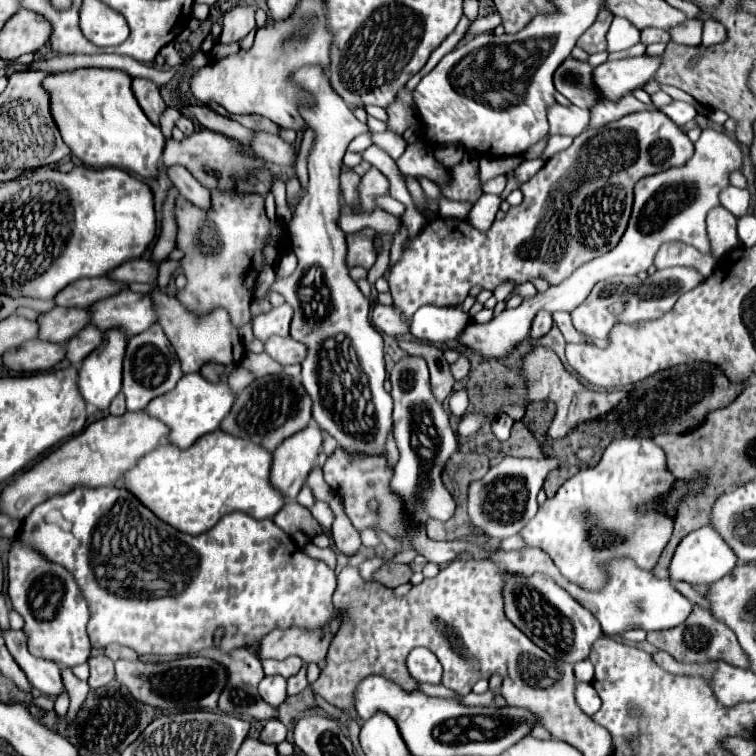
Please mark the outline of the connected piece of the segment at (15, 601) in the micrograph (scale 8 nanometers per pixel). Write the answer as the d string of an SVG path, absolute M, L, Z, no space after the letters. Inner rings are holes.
M15 546L9 552L9 598L13 610L19 612L25 620L23 632L27 636L27 646L33 656L51 660L59 666L71 668L87 662L91 644L85 632L89 620L89 608L85 606L85 596L77 584L73 584L73 576L65 572L59 564L49 564L49 560L41 558L29 546Z

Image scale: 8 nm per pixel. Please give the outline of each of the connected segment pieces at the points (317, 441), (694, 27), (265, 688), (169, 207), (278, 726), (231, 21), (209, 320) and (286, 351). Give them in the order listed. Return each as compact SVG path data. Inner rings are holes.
M309 424L305 432L297 432L297 436L291 436L273 452L269 482L285 500L295 500L303 488L319 456L321 442L323 438L317 424Z
M685 20L685 24L681 22L669 28L671 40L683 46L697 46L701 42L701 32L703 32L703 26L699 24L699 20Z
M269 676L269 678L263 678L259 682L259 696L273 708L279 708L287 694L285 694L285 688L287 688L287 680L281 678L281 676Z
M171 190L167 196L167 202L163 206L163 232L161 232L159 242L153 248L153 254L151 254L153 264L161 264L167 258L167 254L175 248L175 230L177 230L175 216L173 216L175 198L177 198L177 190Z
M269 720L269 722L265 724L265 728L261 730L259 740L265 742L265 744L279 744L279 742L285 740L285 736L287 736L285 724L279 722L279 720Z
M235 6L225 12L223 16L223 32L221 42L237 42L239 38L247 36L255 28L255 6Z
M157 284L153 286L149 296L151 296L153 308L157 312L157 324L163 328L165 336L173 344L173 348L181 360L183 372L199 372L199 368L209 360L225 364L225 366L229 366L229 364L233 366L243 360L243 344L241 344L239 332L237 332L237 328L233 328L229 314L225 310L215 310L213 314L209 314L205 318L197 318L191 312L185 312L185 308L175 298L161 292L161 288Z
M291 336L289 338L269 338L269 342L265 342L265 352L277 360L279 364L299 364L305 360L307 356L307 346L293 340Z

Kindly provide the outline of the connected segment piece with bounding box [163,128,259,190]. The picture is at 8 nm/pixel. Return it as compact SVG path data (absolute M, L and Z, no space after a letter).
M205 128L199 132L193 132L191 136L185 136L183 140L169 138L165 142L165 150L163 150L163 164L165 166L173 166L173 164L185 166L209 190L213 190L213 188L233 190L233 188L237 188L241 176L245 176L251 166L259 166L253 158L241 154L237 150L237 146L233 144L233 140L229 140L227 136L223 136L219 132L211 132Z

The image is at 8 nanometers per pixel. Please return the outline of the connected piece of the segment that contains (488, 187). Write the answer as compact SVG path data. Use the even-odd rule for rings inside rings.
M505 174L503 176L495 176L487 182L483 182L483 192L489 192L489 194L501 194L505 190L505 184L507 184L507 178Z

